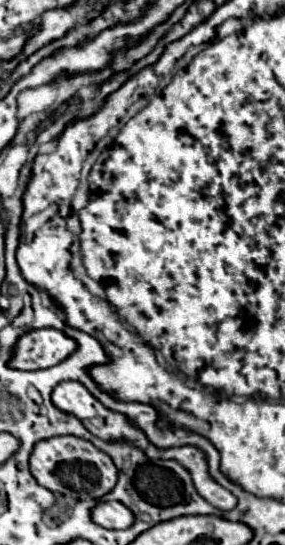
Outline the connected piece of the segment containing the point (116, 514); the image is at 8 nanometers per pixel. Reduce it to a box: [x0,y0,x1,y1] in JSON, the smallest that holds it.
[91,501,135,529]

